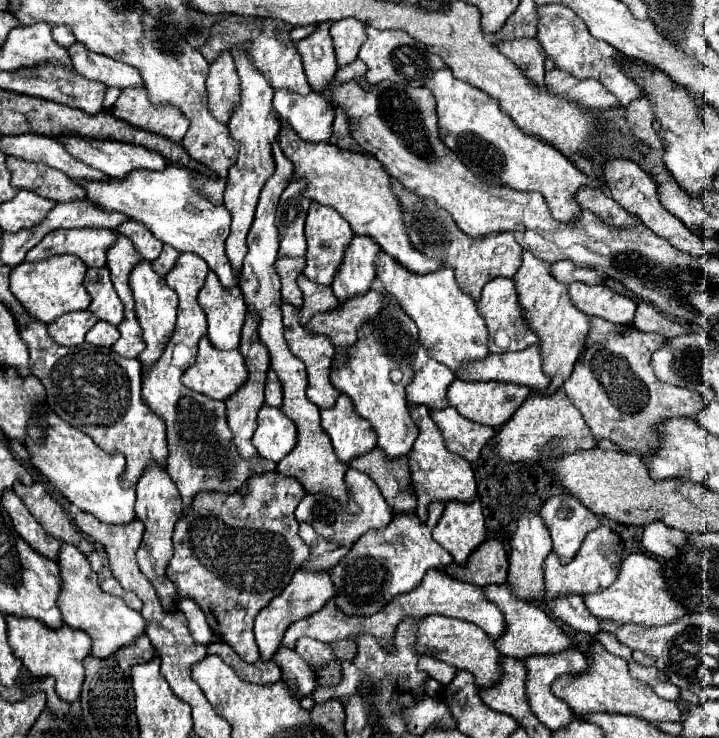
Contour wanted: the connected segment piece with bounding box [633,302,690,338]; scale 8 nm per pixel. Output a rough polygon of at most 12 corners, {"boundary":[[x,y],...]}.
{"boundary":[[646,302],[638,304],[633,324],[666,338],[690,332]]}

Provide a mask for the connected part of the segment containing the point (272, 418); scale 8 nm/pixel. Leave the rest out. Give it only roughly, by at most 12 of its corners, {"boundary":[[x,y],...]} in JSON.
{"boundary":[[264,404],[252,444],[280,462],[296,446],[296,426]]}

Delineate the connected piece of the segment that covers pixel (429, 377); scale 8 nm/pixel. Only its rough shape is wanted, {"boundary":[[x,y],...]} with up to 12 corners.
{"boundary":[[422,346],[406,400],[430,410],[448,408],[446,390],[456,378]]}

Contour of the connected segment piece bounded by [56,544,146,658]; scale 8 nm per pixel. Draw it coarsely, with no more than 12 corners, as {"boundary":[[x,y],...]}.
{"boundary":[[62,544],[58,606],[108,658],[146,632],[140,612],[104,594],[86,556]]}

